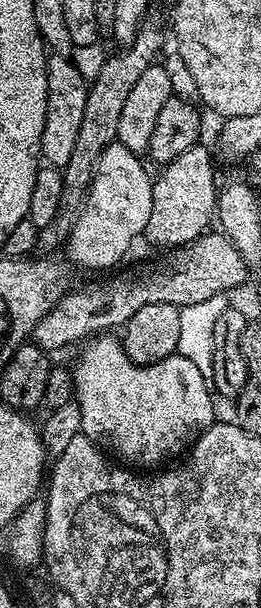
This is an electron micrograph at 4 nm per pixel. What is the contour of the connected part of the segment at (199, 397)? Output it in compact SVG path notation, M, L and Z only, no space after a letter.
M98 335L89 343L83 344L81 349L82 354L79 355L78 362L72 365L72 372L74 401L82 412L82 432L105 446L115 458L123 457L118 459L127 466L143 465L146 468L143 470L146 471L153 470L150 469L153 465L165 466L175 460L173 457L177 453L185 454L202 436L202 432L215 424L215 398L212 396L208 378L200 373L196 364L178 352L151 365L140 365L131 359L125 344L119 338L117 341L114 335Z

